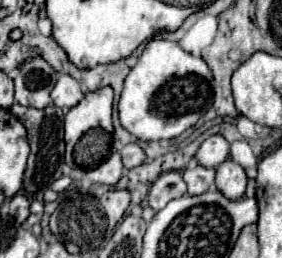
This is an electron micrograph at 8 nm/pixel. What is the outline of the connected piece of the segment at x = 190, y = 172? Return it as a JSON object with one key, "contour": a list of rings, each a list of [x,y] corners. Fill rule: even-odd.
{"contour":[[[202,165],[186,169],[182,175],[188,185],[188,195],[202,195],[214,185],[214,169],[206,169]]]}

